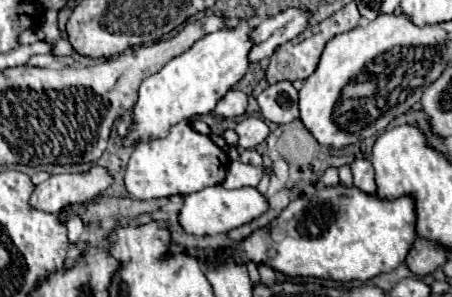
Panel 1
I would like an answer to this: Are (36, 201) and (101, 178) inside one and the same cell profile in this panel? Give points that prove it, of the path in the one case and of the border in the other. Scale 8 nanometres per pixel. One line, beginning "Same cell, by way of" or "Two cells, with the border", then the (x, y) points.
Same cell, by way of (43, 203)

